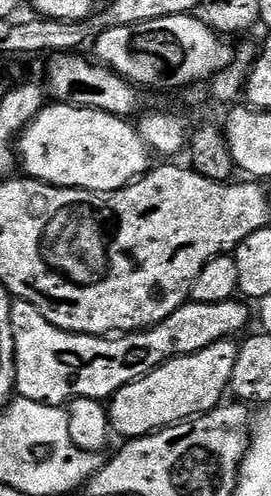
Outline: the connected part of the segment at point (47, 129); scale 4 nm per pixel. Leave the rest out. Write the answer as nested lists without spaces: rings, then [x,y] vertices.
[[[51,103],[42,109],[35,122],[19,138],[17,148],[21,169],[26,176],[34,177],[36,181],[44,181],[47,185],[60,185],[66,189],[88,189],[98,193],[124,189],[132,181],[138,181],[148,172],[152,164],[150,161],[153,160],[138,128],[130,120],[114,117],[100,109],[70,103]]]

